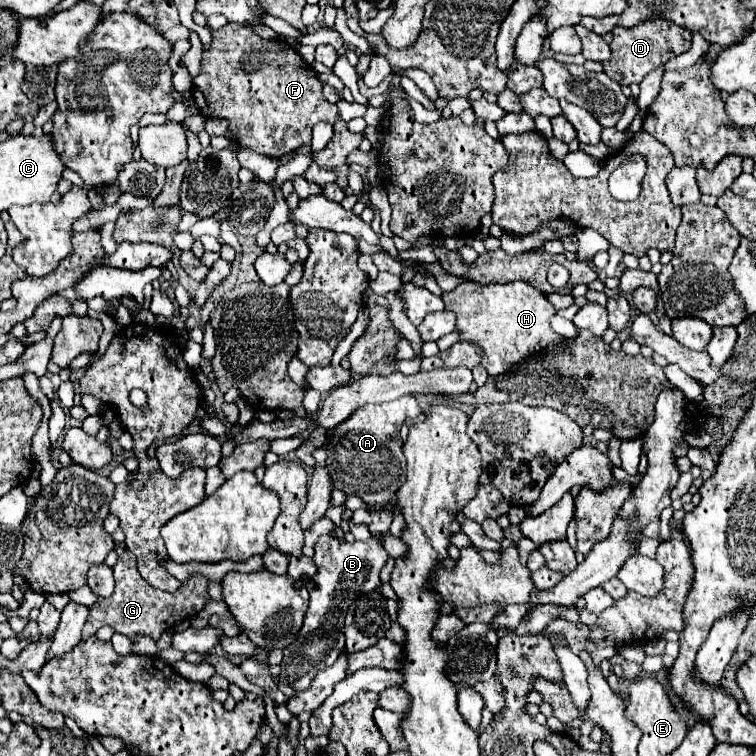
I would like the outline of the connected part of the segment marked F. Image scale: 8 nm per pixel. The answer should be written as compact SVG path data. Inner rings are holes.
M232 22L220 30L210 30L212 44L204 50L200 62L200 74L192 78L192 96L198 112L204 118L224 118L234 134L238 146L250 148L258 154L282 158L300 146L312 144L312 128L318 122L334 124L338 116L336 104L330 104L322 94L322 82L312 66L308 66L300 54L284 40L264 40L246 26L234 26Z

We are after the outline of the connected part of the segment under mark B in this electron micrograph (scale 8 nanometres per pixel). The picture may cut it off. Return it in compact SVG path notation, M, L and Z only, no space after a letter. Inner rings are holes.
M372 534L366 542L352 542L338 540L334 536L320 536L316 542L314 552L314 564L318 572L308 580L308 592L310 592L310 606L304 618L304 626L298 632L296 642L284 648L284 660L282 660L282 682L292 686L296 692L308 690L314 676L332 666L344 650L344 618L350 602L364 592L378 590L380 586L380 570L388 562L388 552L382 546L384 534Z

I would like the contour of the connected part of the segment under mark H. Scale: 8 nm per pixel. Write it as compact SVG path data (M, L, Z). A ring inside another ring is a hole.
M464 282L452 292L444 292L442 300L446 310L456 314L456 330L460 332L460 340L480 346L480 364L488 370L488 376L504 374L514 364L520 364L536 354L546 354L550 346L562 350L560 346L566 342L550 328L550 318L556 314L556 308L540 290L526 282Z

